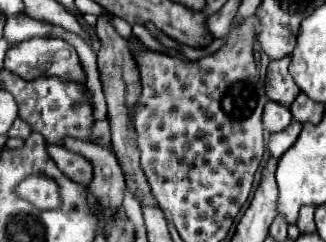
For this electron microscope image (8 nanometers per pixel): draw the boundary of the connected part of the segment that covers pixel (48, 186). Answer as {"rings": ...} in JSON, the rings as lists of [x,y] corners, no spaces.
{"rings":[[[32,176],[26,178],[16,192],[22,198],[28,198],[28,202],[32,202],[36,208],[56,208],[60,206],[60,196],[56,190],[56,184],[50,178],[44,176]]]}

